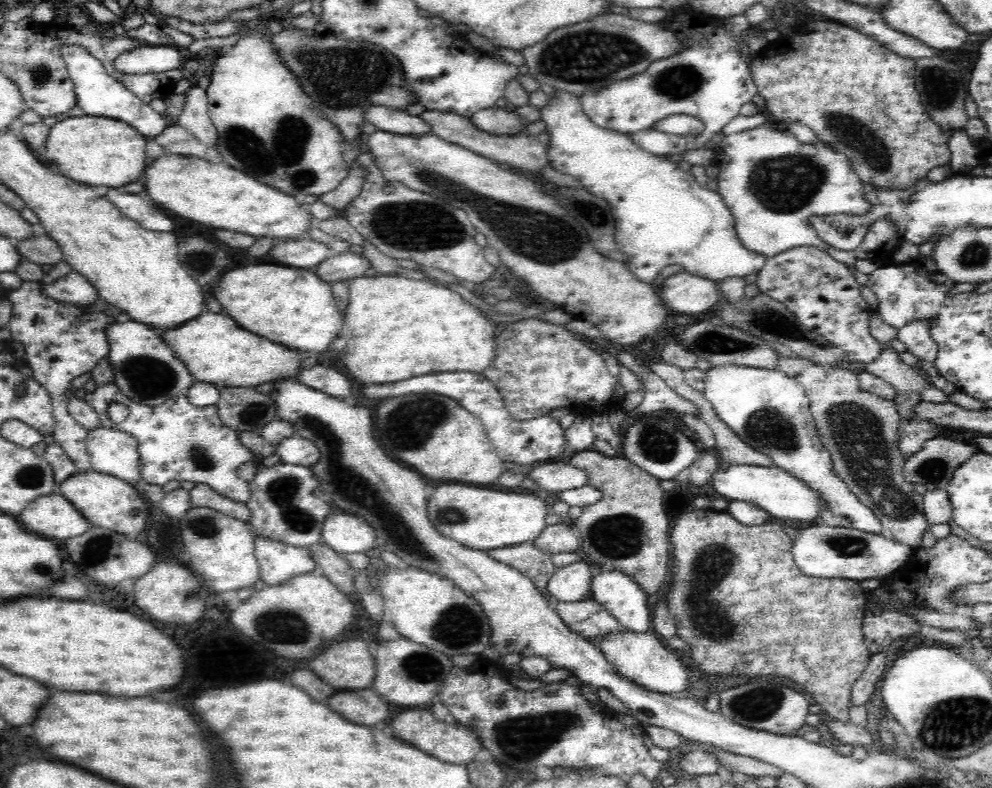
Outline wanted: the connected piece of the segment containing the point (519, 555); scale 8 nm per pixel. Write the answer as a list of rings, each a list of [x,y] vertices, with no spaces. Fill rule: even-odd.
[[[532,541],[514,545],[513,547],[496,548],[494,551],[486,551],[488,555],[498,562],[507,564],[526,575],[537,585],[537,589],[553,605],[556,600],[550,598],[546,588],[550,576],[554,574],[555,566],[551,561],[550,553],[536,547]]]

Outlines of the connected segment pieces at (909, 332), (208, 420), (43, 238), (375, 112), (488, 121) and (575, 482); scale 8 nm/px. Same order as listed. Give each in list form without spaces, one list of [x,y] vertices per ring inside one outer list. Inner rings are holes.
[[[914,319],[897,330],[897,339],[906,344],[906,348],[919,360],[933,362],[938,352],[936,341],[931,336],[931,324],[928,319]]]
[[[114,382],[98,386],[84,399],[98,413],[102,427],[126,431],[137,440],[142,482],[163,486],[170,480],[188,480],[196,485],[206,484],[230,500],[247,504],[250,498],[250,482],[241,480],[236,470],[245,462],[254,462],[257,470],[262,464],[248,447],[242,445],[238,439],[238,430],[222,424],[216,405],[198,407],[190,403],[184,393],[169,398],[161,405],[143,405],[120,392]],[[112,402],[127,406],[128,416],[124,421],[114,423],[108,416],[108,407]]]
[[[32,234],[32,236],[19,240],[14,244],[22,258],[40,266],[47,264],[54,266],[63,261],[58,243],[46,234]]]
[[[386,106],[368,108],[365,113],[366,122],[369,121],[376,130],[403,134],[404,136],[422,136],[430,134],[430,125],[420,120],[418,115],[413,116],[406,111],[391,110]]]
[[[490,107],[475,112],[469,120],[478,127],[478,129],[489,132],[493,135],[526,133],[526,123],[522,122],[516,111],[508,112],[502,107]]]
[[[564,460],[534,465],[526,475],[526,482],[536,484],[538,488],[548,490],[554,495],[558,492],[589,485],[589,477],[582,469],[576,468]]]

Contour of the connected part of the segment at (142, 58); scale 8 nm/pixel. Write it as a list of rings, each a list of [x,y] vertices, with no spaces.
[[[175,45],[168,46],[133,46],[129,53],[120,60],[120,67],[126,73],[152,74],[181,68],[182,59]]]

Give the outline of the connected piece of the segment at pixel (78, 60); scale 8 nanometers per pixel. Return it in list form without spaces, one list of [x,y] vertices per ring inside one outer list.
[[[62,46],[62,57],[66,66],[66,72],[74,83],[76,93],[76,105],[88,116],[104,116],[106,119],[121,120],[129,124],[142,136],[152,139],[158,136],[175,122],[175,119],[168,115],[159,114],[152,107],[139,99],[133,92],[127,90],[117,80],[107,74],[102,63],[94,58],[88,51],[78,46]]]

